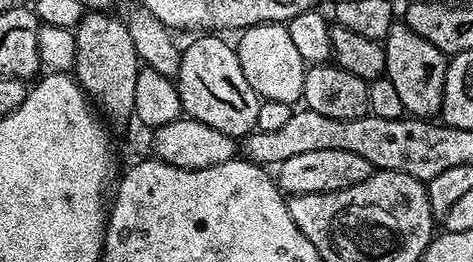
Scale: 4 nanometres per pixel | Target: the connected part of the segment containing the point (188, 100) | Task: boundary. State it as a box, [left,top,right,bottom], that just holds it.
[175,33,261,137]

